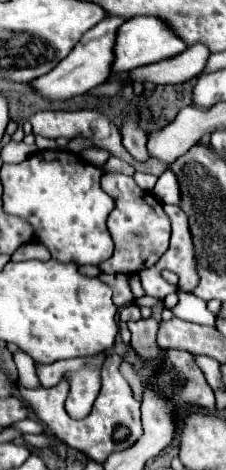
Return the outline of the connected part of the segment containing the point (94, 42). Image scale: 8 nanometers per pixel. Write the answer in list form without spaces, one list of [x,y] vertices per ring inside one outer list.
[[[106,16],[102,22],[98,22],[92,30],[88,30],[80,38],[76,48],[68,54],[68,58],[64,58],[52,72],[36,78],[36,82],[32,82],[32,86],[48,100],[66,100],[66,98],[90,92],[92,88],[104,84],[110,76],[110,68],[114,62],[116,32],[122,26],[122,22],[126,22],[126,20],[120,16]]]

